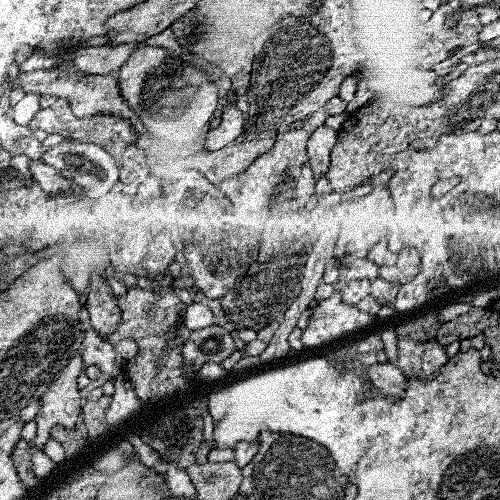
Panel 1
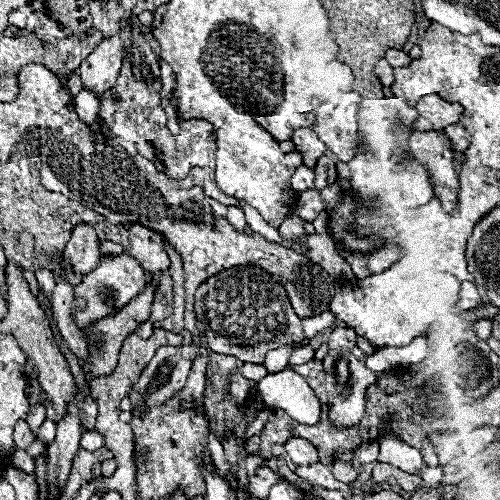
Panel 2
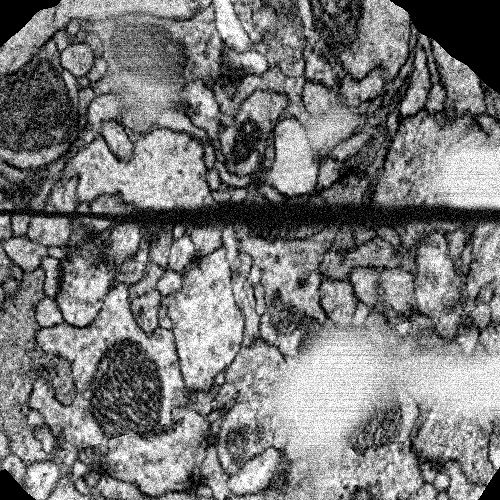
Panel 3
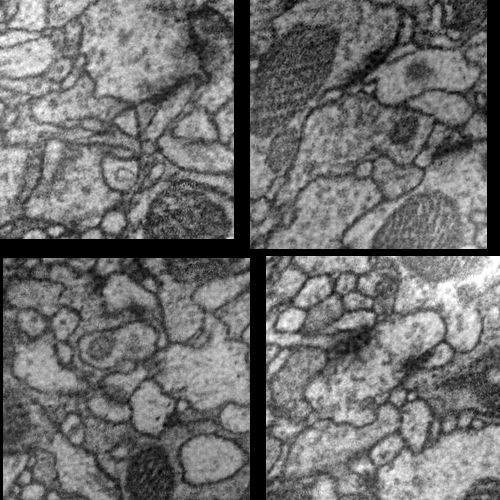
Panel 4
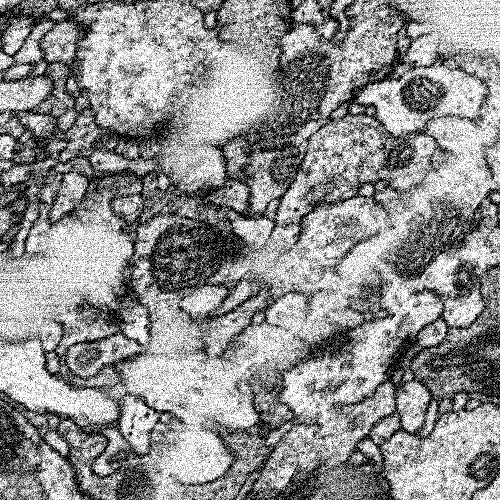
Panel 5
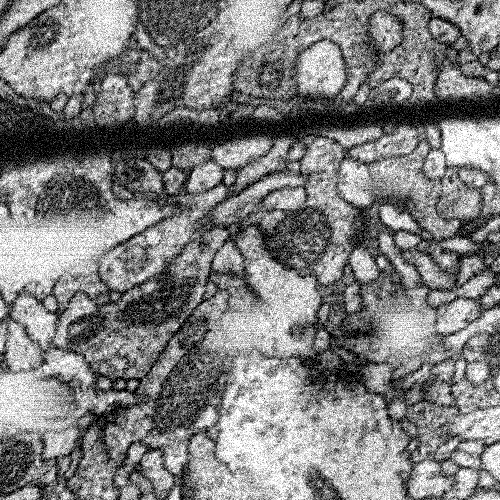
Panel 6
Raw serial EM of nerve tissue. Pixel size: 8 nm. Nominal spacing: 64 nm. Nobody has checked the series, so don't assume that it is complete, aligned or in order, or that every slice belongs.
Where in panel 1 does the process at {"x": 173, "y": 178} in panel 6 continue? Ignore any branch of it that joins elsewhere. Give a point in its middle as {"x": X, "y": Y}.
{"x": 359, "y": 269}

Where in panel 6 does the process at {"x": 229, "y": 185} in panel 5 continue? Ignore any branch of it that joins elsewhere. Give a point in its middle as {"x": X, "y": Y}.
{"x": 239, "y": 297}

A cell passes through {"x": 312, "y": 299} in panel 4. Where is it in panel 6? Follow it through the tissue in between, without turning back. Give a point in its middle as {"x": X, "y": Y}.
{"x": 207, "y": 175}

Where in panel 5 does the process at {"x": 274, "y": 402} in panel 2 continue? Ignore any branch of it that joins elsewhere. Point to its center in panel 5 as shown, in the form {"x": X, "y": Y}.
{"x": 99, "y": 295}

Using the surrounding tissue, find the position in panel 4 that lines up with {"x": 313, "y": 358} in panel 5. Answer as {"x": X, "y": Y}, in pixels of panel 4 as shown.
{"x": 331, "y": 360}

